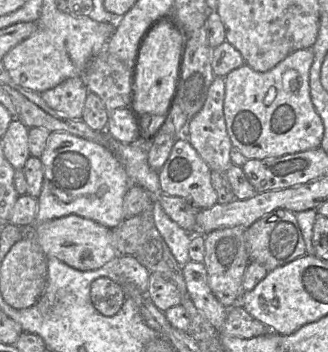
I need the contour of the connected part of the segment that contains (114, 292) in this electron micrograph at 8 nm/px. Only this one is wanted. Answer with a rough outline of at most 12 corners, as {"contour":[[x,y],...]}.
{"contour":[[100,277],[91,284],[99,313],[116,315],[125,302],[120,284]]}

